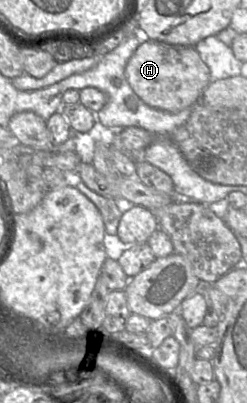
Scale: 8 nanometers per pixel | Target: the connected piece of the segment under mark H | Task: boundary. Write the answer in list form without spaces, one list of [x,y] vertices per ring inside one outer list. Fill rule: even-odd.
[[[145,37],[127,62],[125,76],[133,91],[144,103],[168,112],[179,112],[200,101],[204,89],[212,81],[208,66],[193,46],[169,44]]]

